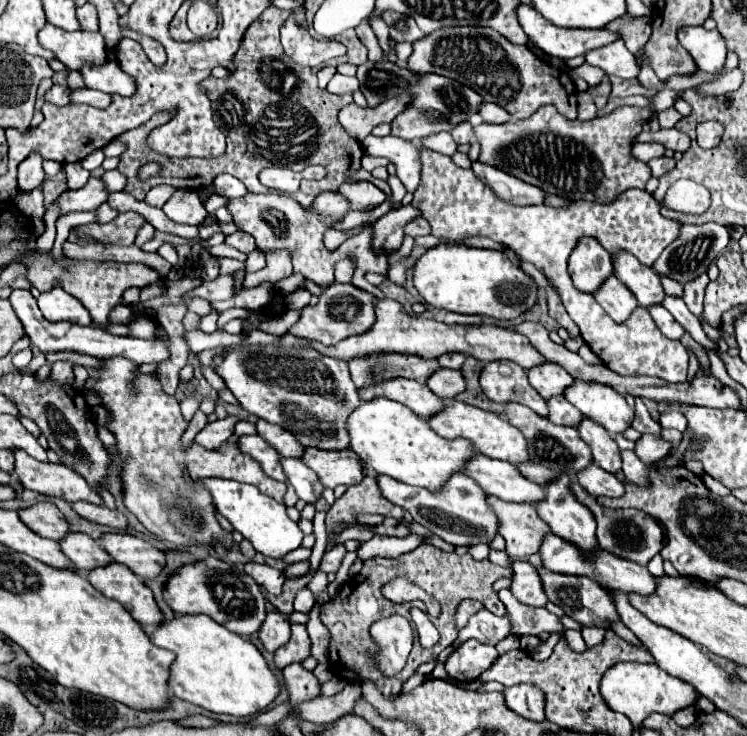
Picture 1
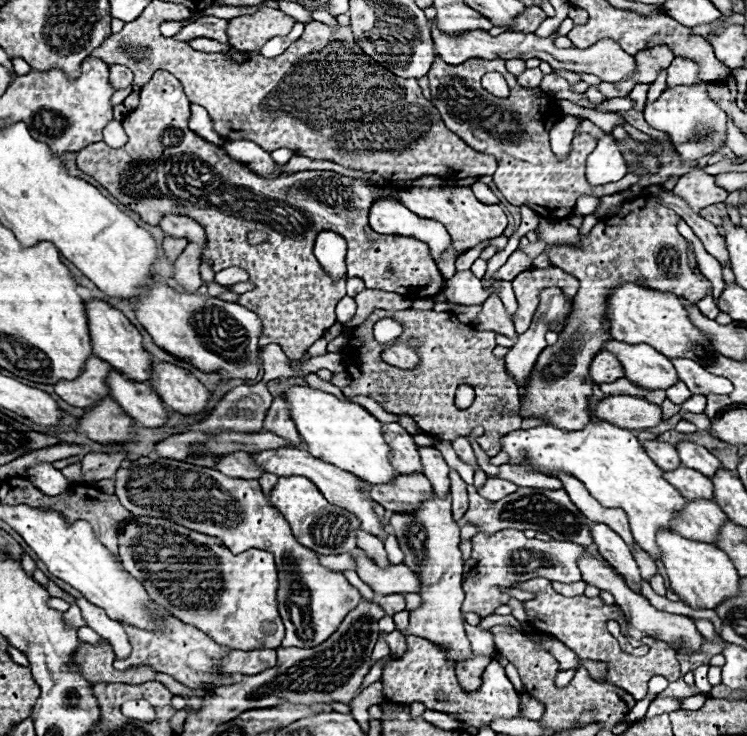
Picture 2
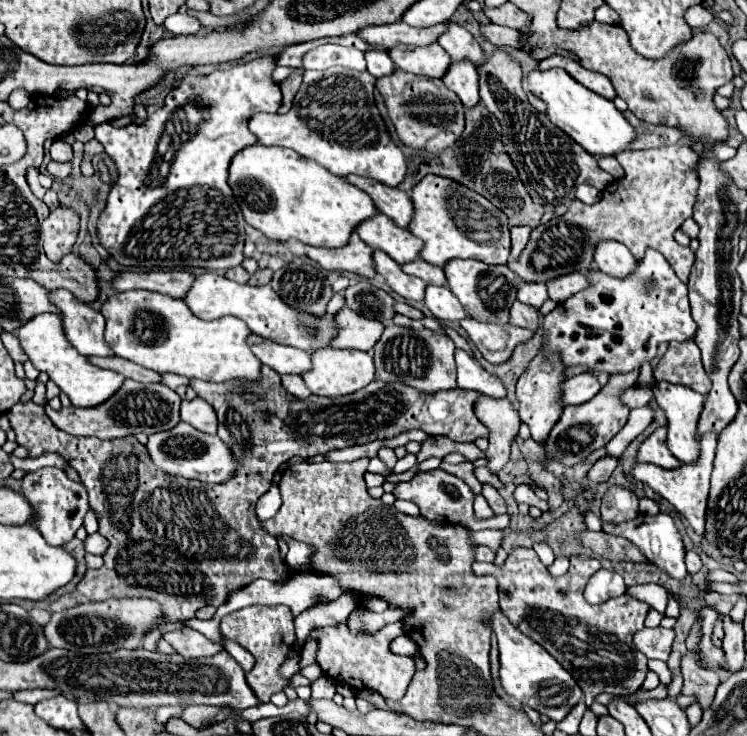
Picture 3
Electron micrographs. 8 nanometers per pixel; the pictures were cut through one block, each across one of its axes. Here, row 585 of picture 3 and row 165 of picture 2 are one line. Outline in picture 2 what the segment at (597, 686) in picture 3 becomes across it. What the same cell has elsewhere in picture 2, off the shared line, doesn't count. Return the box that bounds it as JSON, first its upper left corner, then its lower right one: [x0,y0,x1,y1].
[428,56,640,214]

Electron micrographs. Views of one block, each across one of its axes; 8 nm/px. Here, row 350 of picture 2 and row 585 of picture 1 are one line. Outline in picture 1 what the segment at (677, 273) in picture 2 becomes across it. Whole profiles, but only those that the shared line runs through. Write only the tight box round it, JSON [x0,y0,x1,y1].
[536,566,618,628]

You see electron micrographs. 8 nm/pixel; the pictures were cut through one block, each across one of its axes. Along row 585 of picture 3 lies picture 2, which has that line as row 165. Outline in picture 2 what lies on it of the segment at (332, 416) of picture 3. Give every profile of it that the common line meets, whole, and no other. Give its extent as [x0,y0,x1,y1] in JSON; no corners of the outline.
[78,70,444,360]

